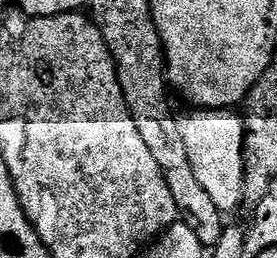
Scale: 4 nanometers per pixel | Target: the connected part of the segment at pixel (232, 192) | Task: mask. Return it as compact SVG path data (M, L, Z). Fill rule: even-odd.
M221 109L209 111L197 110L187 120L183 120L186 137L186 154L190 156L190 165L202 184L202 189L218 205L221 213L229 213L244 199L246 184L244 181L244 120L235 110Z

